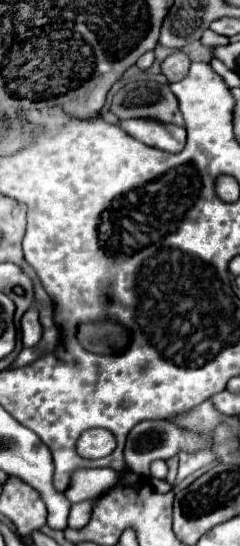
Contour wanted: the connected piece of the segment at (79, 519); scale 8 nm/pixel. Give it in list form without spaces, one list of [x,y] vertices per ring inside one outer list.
[[[93,499],[71,505],[71,511],[69,511],[69,527],[71,529],[85,527],[89,523],[89,517],[91,517],[91,507],[93,507]]]

